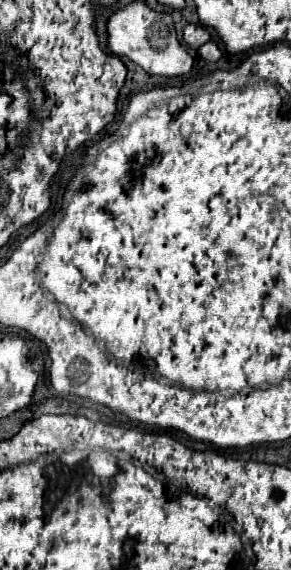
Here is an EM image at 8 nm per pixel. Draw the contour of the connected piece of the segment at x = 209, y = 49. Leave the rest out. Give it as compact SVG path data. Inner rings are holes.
M212 40L206 42L204 46L200 46L200 48L198 48L198 54L200 54L206 62L218 62L220 56L222 56L222 54L220 54L220 48L218 48L216 42L212 42Z

